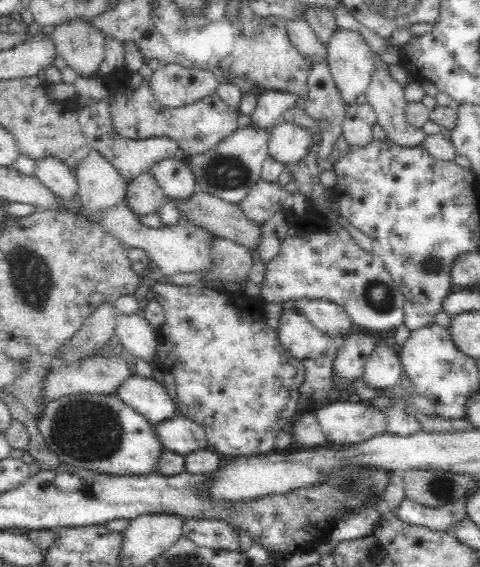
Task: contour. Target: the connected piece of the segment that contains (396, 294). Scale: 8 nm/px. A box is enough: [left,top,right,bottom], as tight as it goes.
[259,211,406,333]

